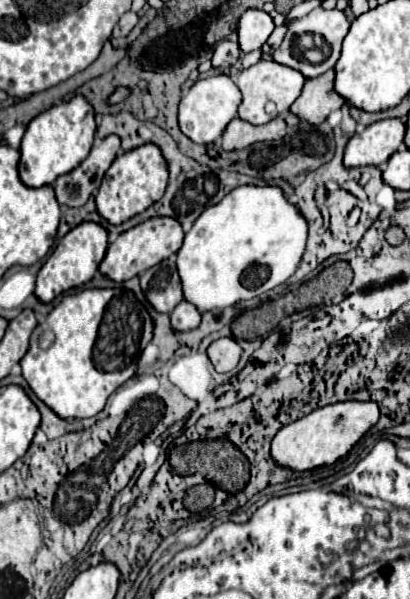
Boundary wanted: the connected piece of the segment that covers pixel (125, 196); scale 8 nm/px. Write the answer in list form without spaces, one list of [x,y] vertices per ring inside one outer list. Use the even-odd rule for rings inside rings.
[[[147,143],[133,151],[127,151],[125,155],[113,161],[113,165],[105,173],[103,183],[95,195],[95,205],[99,215],[107,219],[111,225],[121,225],[133,215],[143,213],[147,207],[151,207],[163,197],[167,187],[167,175],[169,175],[167,163],[155,145]]]

